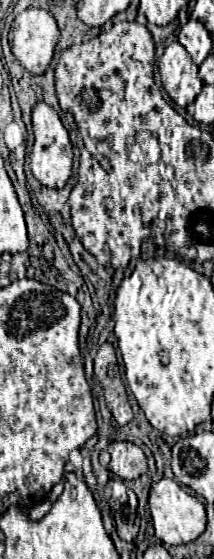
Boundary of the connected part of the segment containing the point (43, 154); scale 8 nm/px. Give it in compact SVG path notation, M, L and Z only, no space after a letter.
M44 101L36 103L32 109L32 127L34 127L34 145L30 153L30 169L42 185L60 189L64 187L64 183L72 173L72 143L68 131L64 129L58 113Z

